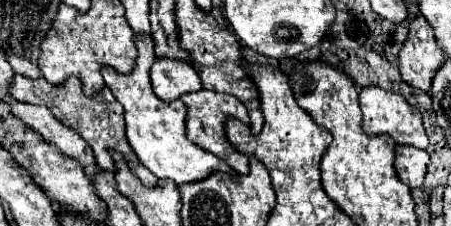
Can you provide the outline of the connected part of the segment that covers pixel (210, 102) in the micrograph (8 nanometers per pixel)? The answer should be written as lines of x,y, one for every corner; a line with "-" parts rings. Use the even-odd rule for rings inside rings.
196,91
196,93
188,93
188,95
182,95
182,101
184,105
188,107
188,119
186,119
186,135
192,143
196,143
198,147
214,153
216,157
224,159
236,173
242,173
242,175
248,175
250,173
250,167
248,167
248,159
246,155
234,151
234,147
230,147
230,141
226,137
226,121
230,117
250,125
250,119
248,119
248,113
246,113
246,107
234,97
234,95
226,95
226,93
214,93
214,91

